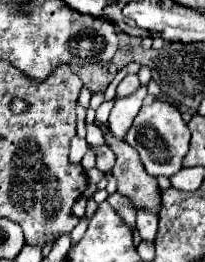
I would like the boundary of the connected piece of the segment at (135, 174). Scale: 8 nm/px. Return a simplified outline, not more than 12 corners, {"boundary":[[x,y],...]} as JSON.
{"boundary":[[99,128],[115,152],[117,192],[135,208],[157,214],[157,180],[145,172],[137,150]]}

